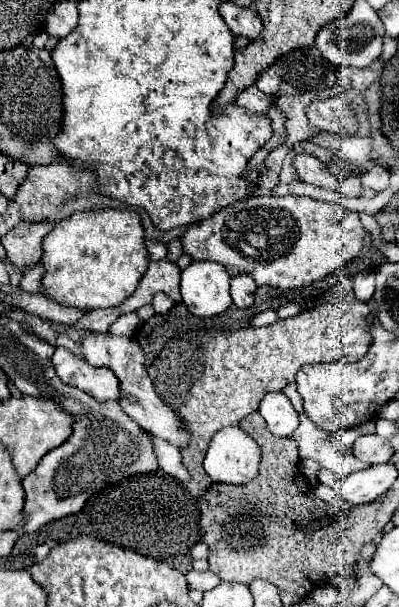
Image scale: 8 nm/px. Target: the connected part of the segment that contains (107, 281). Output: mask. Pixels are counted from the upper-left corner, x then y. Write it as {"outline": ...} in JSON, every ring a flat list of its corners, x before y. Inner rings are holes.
{"outline":[[105,209,75,213,57,223,43,239,43,279,41,289,47,299,75,309,119,307,133,295,141,275,149,265,141,217,133,211]]}

